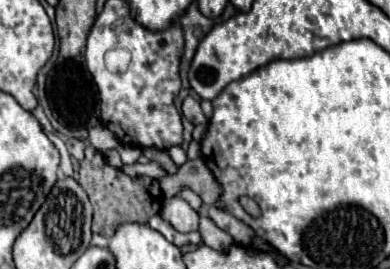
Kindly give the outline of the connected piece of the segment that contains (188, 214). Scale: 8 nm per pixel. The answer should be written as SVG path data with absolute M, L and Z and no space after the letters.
M178 195L164 201L160 217L166 219L180 233L190 233L198 229L198 213Z

